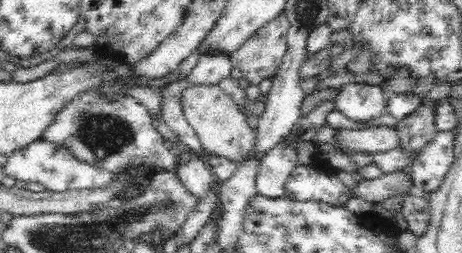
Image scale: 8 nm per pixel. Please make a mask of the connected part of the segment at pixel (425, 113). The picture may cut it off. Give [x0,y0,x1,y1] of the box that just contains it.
[396,101,437,150]

